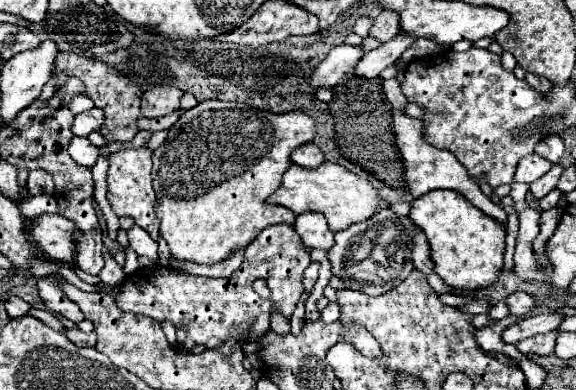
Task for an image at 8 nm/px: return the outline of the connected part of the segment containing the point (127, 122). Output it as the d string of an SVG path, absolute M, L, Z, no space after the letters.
M60 50L56 54L56 64L54 64L52 74L60 76L60 78L66 76L66 80L70 76L80 78L80 82L84 84L84 94L90 100L94 100L96 108L104 110L104 122L100 124L98 132L104 136L106 142L130 142L136 136L138 120L140 120L140 96L142 96L142 92L136 84L132 84L116 68L112 68L100 60L94 60L94 58L86 58L86 56L76 54L76 52Z

